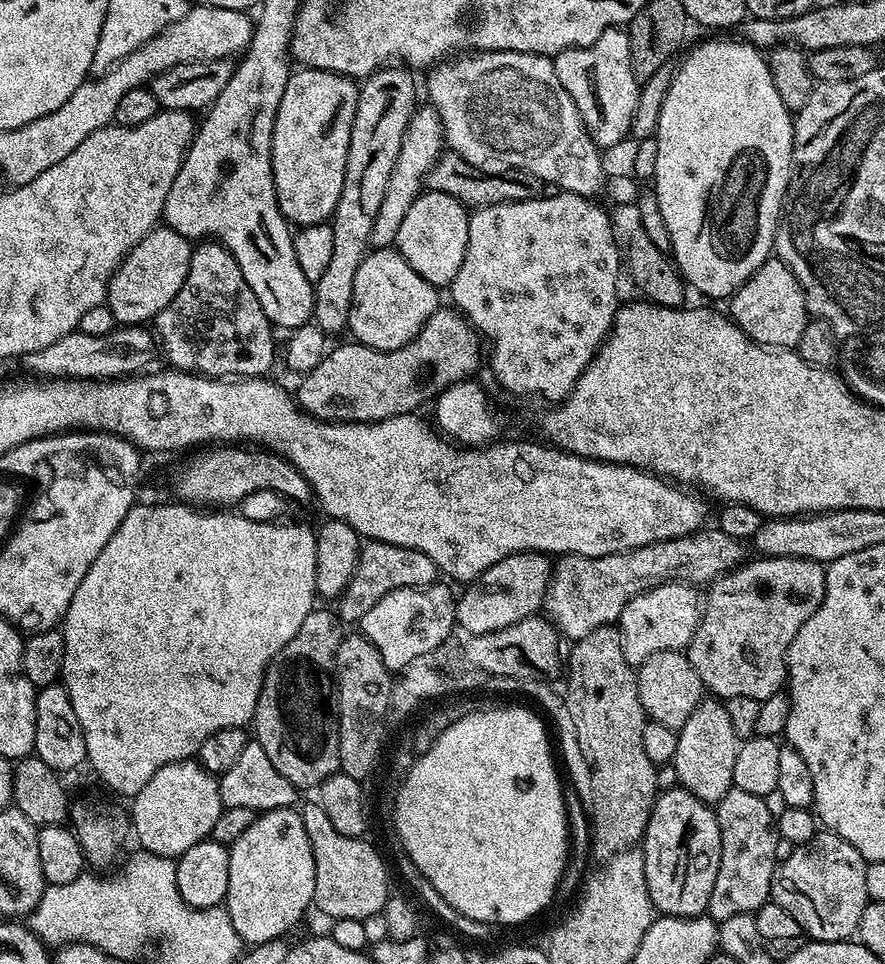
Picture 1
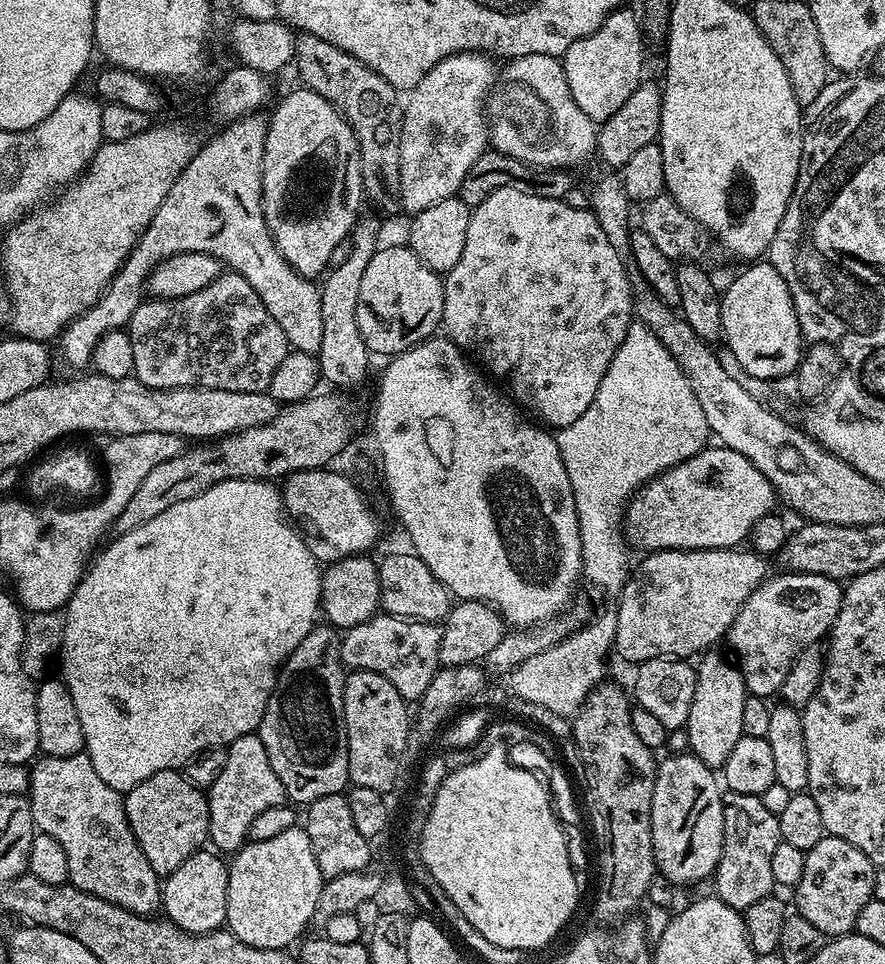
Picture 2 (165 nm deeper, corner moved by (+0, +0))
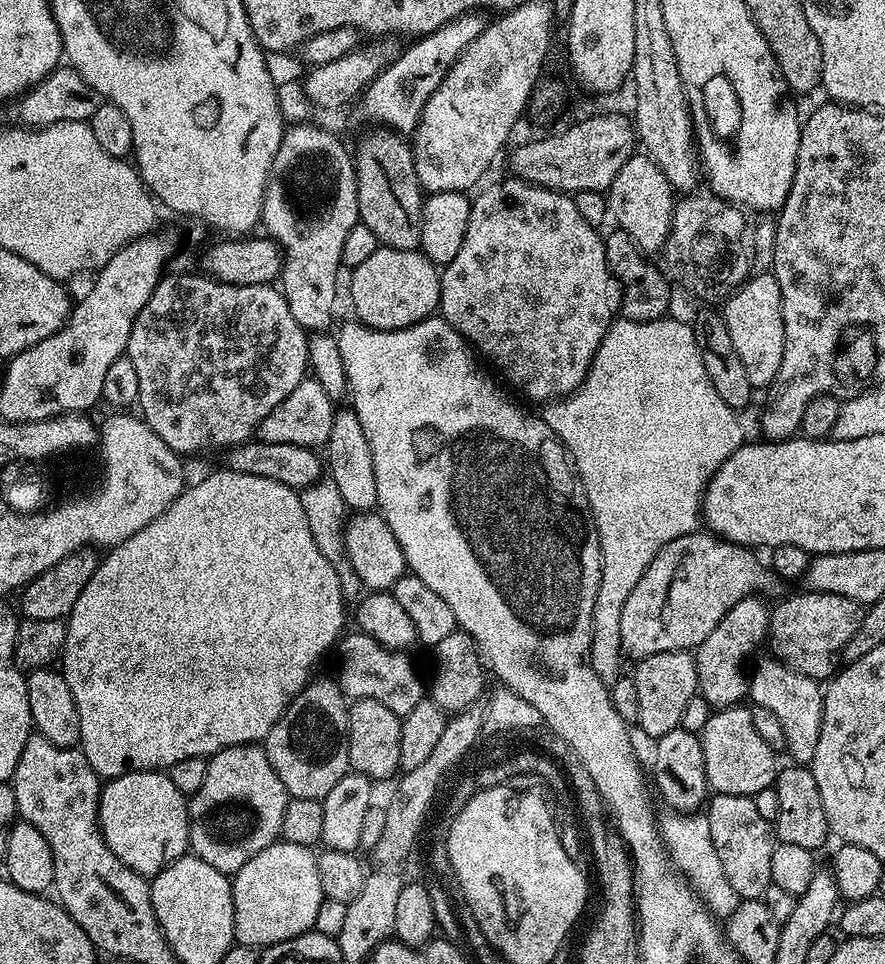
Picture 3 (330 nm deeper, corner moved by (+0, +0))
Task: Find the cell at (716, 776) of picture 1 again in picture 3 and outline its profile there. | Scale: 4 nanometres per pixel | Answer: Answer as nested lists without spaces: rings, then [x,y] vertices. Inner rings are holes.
[[[753,594],[742,598],[742,602],[730,606],[730,610],[722,614],[722,622],[718,622],[714,630],[710,630],[706,642],[702,642],[694,649],[698,670],[698,695],[712,710],[739,705],[743,701],[740,699],[748,696],[750,661],[757,655],[756,647],[760,643],[762,645],[765,643],[768,634],[770,608],[760,600],[763,599]]]

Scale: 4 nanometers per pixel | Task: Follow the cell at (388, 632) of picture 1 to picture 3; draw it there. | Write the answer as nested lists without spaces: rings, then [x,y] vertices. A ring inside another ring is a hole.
[[[352,630],[352,633],[350,632],[338,644],[338,649],[340,648],[340,676],[338,675],[338,683],[345,697],[349,701],[373,700],[374,702],[382,702],[382,706],[394,710],[394,714],[401,718],[406,714],[410,714],[410,710],[414,710],[414,706],[418,706],[418,702],[425,699],[425,677],[424,680],[420,677],[419,670],[412,665],[412,660],[408,657],[408,654],[394,648],[382,646],[377,640],[370,638],[359,630]]]

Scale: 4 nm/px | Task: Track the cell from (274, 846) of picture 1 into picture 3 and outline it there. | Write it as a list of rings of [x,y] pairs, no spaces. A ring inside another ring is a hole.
[[[280,840],[266,846],[262,854],[254,854],[242,870],[231,877],[234,898],[234,940],[237,945],[259,948],[266,944],[281,944],[304,932],[315,929],[318,906],[325,900],[322,882],[318,878],[317,853],[312,848],[298,846],[294,842]]]

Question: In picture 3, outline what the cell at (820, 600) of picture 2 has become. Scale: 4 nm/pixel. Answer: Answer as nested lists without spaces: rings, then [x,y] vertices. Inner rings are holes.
[[[800,590],[797,596],[771,609],[766,640],[769,645],[772,643],[771,655],[775,659],[789,664],[796,672],[824,682],[837,671],[838,657],[859,629],[861,617],[861,605],[850,598],[829,592]]]

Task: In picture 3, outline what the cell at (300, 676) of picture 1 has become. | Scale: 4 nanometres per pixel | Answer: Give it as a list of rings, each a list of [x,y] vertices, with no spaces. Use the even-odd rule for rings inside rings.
[[[313,679],[308,687],[288,705],[274,722],[262,747],[274,766],[274,774],[282,778],[291,798],[323,801],[330,790],[350,770],[348,762],[348,706],[339,683]]]

